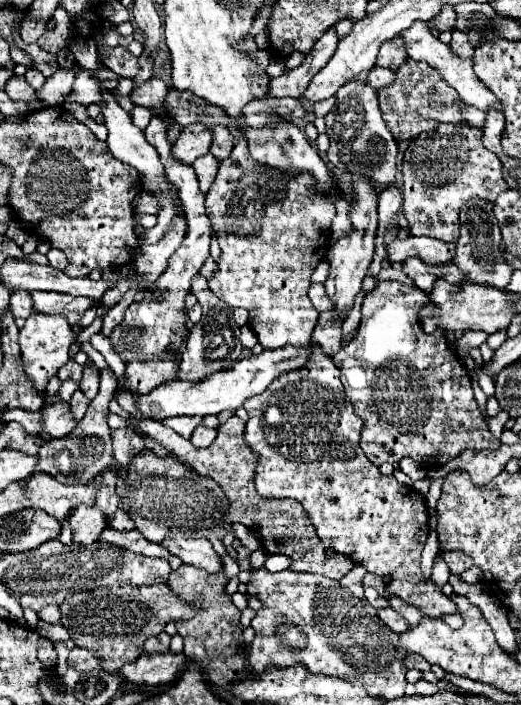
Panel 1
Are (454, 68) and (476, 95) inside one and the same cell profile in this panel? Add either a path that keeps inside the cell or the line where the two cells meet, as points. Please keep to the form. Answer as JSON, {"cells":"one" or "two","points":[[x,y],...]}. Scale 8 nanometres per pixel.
{"cells":"one","points":[[466,83]]}

